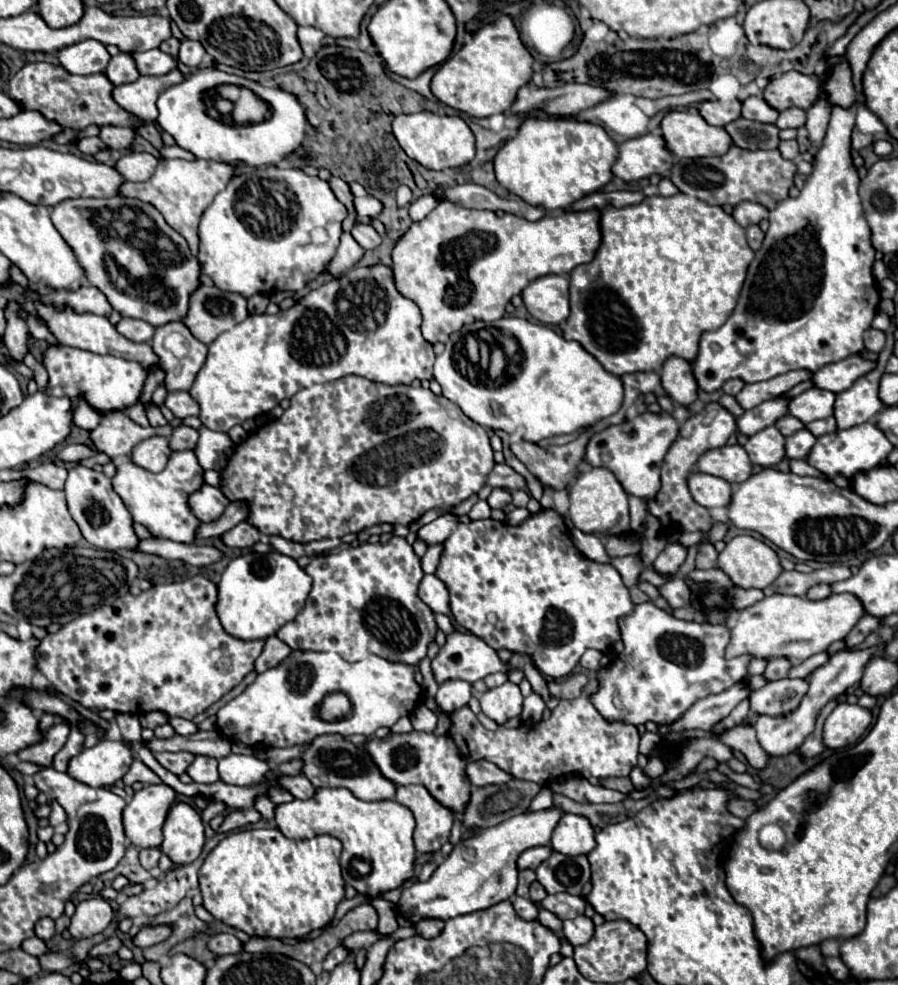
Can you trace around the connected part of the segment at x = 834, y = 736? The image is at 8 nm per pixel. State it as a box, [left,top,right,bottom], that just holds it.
[823,701,871,749]

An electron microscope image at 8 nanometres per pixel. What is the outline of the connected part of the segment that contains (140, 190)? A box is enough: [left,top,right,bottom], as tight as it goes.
[121,159,233,255]

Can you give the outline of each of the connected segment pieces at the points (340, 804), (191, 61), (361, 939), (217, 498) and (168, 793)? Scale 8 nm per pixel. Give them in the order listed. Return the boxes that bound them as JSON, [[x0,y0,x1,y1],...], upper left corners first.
[[275,789,415,897],[179,39,205,67],[342,931,385,950],[189,485,229,521],[123,783,175,849]]

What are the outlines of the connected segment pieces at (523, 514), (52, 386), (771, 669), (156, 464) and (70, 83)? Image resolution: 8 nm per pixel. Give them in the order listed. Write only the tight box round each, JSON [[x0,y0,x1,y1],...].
[[507,507,531,526],[43,347,147,413],[765,657,793,681],[131,437,171,473],[9,63,141,131]]

